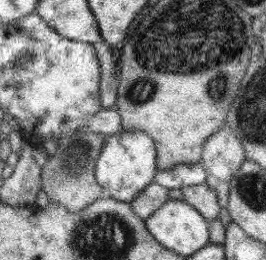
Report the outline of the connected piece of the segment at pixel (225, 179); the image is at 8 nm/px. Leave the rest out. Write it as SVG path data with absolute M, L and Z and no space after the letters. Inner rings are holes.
M226 124L203 144L200 165L207 173L206 183L216 192L219 206L228 206L231 179L246 159L239 137Z

